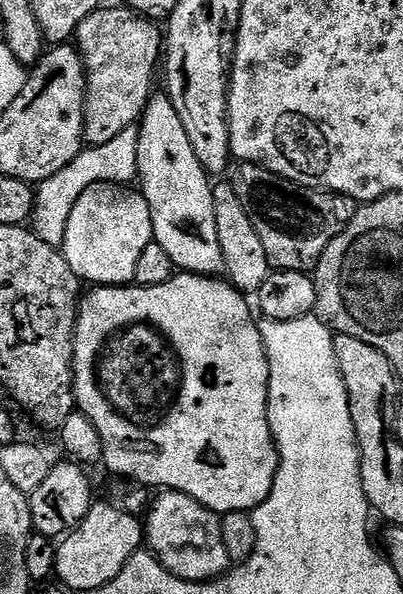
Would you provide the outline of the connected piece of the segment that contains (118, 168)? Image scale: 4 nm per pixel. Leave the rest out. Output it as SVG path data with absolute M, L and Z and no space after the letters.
M138 125L125 128L109 144L100 146L87 146L57 176L49 180L38 183L35 190L35 211L31 214L29 223L30 229L45 244L59 248L62 247L65 240L66 225L69 222L69 216L73 211L73 206L77 204L78 197L81 196L87 188L91 188L99 183L110 184L131 184L138 179L139 169L137 168L137 140L139 139Z

